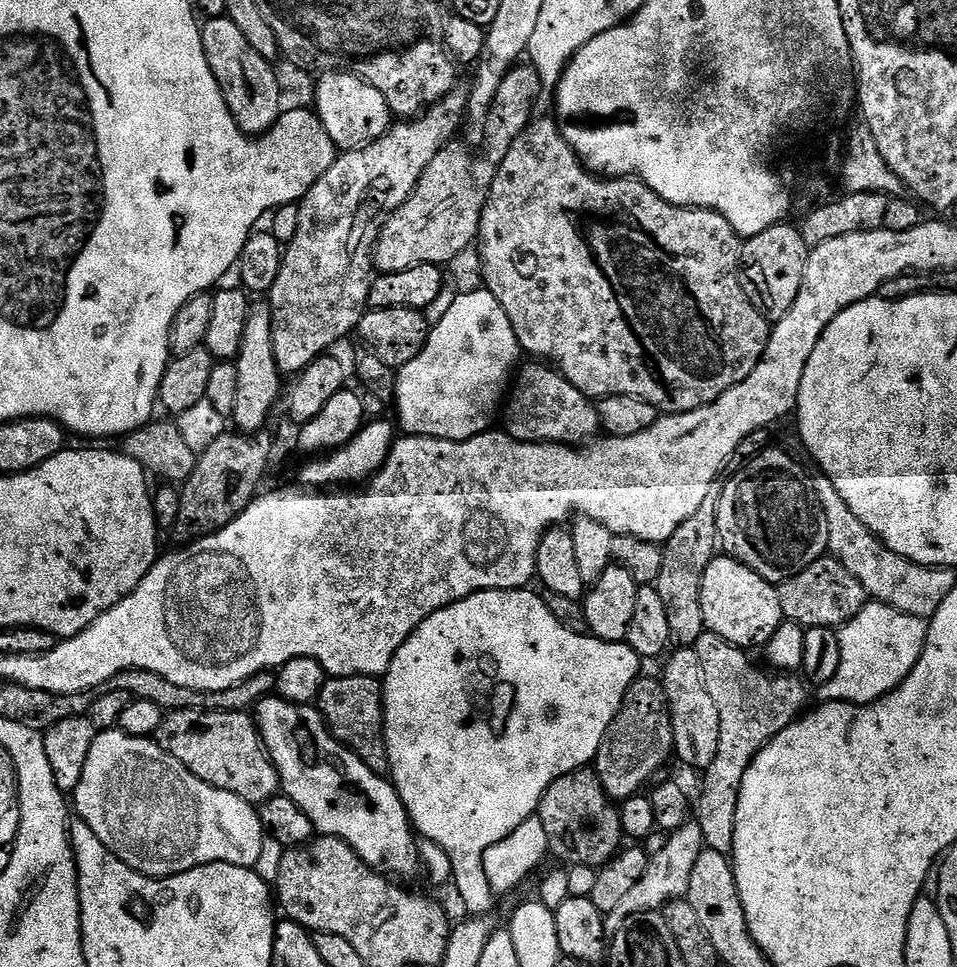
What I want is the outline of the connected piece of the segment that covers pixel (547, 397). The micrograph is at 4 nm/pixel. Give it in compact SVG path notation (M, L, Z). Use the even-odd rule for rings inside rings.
M544 362L528 363L532 364L525 368L523 365L515 373L514 383L507 393L502 408L503 431L527 444L580 446L591 441L591 436L601 431L596 404L589 397L583 396L555 367Z

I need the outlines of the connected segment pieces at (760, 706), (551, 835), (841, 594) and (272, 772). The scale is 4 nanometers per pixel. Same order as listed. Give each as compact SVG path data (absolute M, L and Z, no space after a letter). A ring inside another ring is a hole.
M705 630L694 647L698 662L702 662L702 678L706 682L706 690L710 698L714 698L714 706L718 710L721 727L726 729L727 737L728 734L732 738L737 736L739 724L746 727L744 737L740 741L726 738L716 748L716 757L707 765L704 793L700 796L698 832L703 843L718 850L718 854L731 857L742 778L752 765L756 753L765 748L769 740L786 726L800 719L805 711L804 703L808 700L808 692L804 689L805 681L799 675L777 674L772 670L763 672L748 661L749 653L745 649L737 648L735 644L718 638L718 634L713 632ZM708 664L716 664L716 668L708 672Z
M591 767L579 768L553 782L542 798L538 815L548 839L549 853L565 865L599 870L615 860L621 851L620 840L623 841L625 835L619 807L610 799Z
M825 554L815 560L806 570L802 570L794 578L779 585L780 601L785 621L799 624L801 628L834 628L854 619L865 604L869 603L868 591L838 562L831 554Z
M182 710L165 715L154 739L166 754L178 758L190 774L218 790L238 794L246 803L259 806L281 791L280 776L264 748L257 721L243 712Z

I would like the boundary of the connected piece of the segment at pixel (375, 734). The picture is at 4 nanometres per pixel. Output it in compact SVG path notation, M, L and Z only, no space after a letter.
M341 676L329 679L318 701L323 723L334 739L351 750L370 770L389 771L384 745L384 685L375 676Z

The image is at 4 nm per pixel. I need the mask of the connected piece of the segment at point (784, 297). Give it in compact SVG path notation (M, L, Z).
M781 222L770 226L762 234L747 237L740 253L740 281L746 298L769 322L784 317L794 306L798 290L802 290L802 278L806 274L809 249L802 238L799 227L794 223Z

